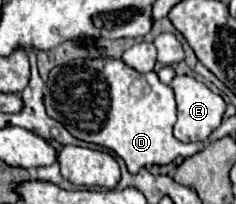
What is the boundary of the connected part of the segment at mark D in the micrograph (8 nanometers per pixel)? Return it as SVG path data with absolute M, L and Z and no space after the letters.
M77 58L63 66L55 66L49 72L49 80L45 84L45 108L47 108L47 114L53 120L61 122L75 138L91 144L99 144L103 148L113 150L117 156L121 156L131 174L137 174L143 166L169 164L177 156L193 156L201 148L201 144L183 144L173 135L177 108L171 86L163 84L155 72L141 74L131 66L127 66L123 60Z

